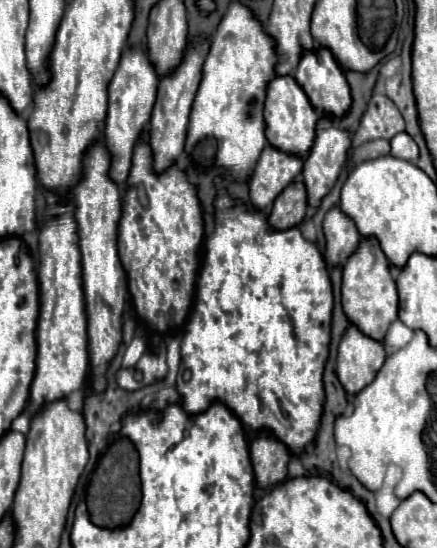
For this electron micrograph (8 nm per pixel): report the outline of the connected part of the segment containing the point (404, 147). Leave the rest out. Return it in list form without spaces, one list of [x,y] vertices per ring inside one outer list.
[[[402,131],[402,133],[396,133],[392,139],[392,155],[394,157],[402,157],[406,161],[416,161],[418,159],[418,145],[414,143],[414,139]]]

